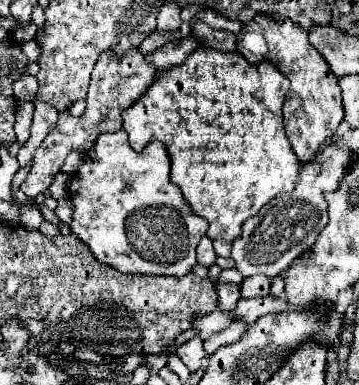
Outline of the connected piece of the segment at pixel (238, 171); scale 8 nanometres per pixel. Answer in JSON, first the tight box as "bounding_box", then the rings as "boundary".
{"bounding_box":[122,47,300,243],"boundary":[[[202,47],[182,65],[158,73],[154,85],[122,113],[124,131],[134,151],[142,151],[154,139],[166,145],[172,159],[172,183],[182,189],[192,211],[210,223],[206,235],[212,241],[222,239],[232,243],[240,237],[242,223],[248,217],[254,217],[262,205],[272,201],[278,193],[291,192],[296,185],[300,165],[286,141],[282,123],[282,103],[290,81],[276,71],[270,61],[252,65],[242,53],[222,53]]]}

